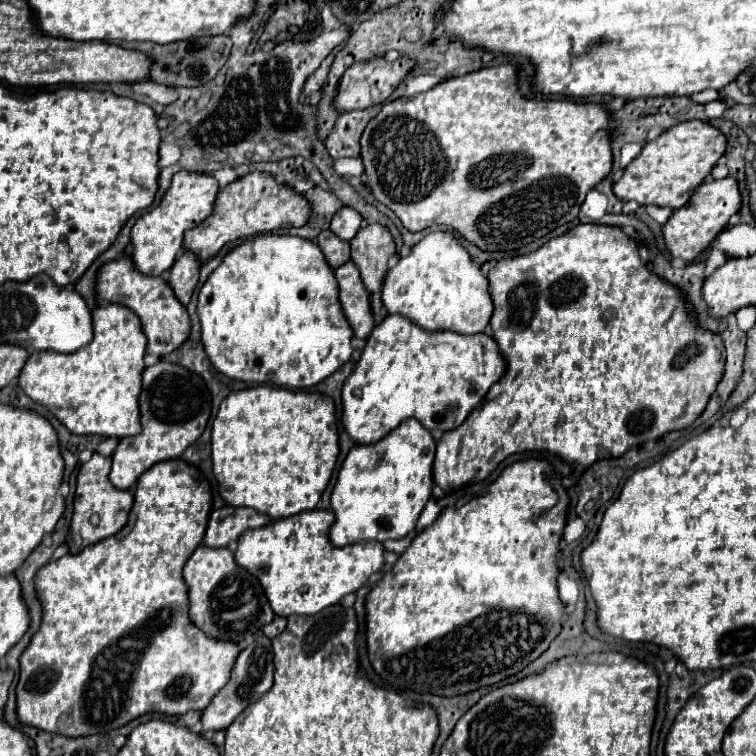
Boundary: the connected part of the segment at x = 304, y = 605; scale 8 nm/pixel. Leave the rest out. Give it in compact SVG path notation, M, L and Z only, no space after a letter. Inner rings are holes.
M312 509L246 531L238 539L236 563L260 579L276 615L316 615L324 607L340 603L342 597L360 589L372 573L382 569L384 545L380 541L364 541L348 547L334 547L330 543L328 533L334 519L334 513L328 509Z

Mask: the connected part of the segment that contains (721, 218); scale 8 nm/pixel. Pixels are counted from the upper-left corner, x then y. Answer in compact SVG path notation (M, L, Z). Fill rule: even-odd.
M734 177L724 179L708 179L704 185L700 185L698 193L692 195L692 201L688 205L674 211L674 215L664 225L664 241L670 249L670 253L686 263L694 261L712 241L714 237L728 225L728 219L738 213L742 205L742 195L738 191L738 181Z

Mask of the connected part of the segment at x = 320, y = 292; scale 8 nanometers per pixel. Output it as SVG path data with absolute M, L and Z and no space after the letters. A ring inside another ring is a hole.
M258 235L234 247L198 295L202 343L212 365L240 381L308 389L352 359L354 331L338 299L338 281L320 247L294 235Z

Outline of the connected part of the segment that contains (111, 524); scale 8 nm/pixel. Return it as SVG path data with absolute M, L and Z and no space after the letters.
M94 453L92 459L80 467L78 487L74 495L74 515L66 539L70 545L70 553L80 553L80 549L94 545L106 539L108 535L116 535L128 521L128 513L134 505L134 495L130 491L120 491L110 483L108 479L110 465L112 465L112 457Z

